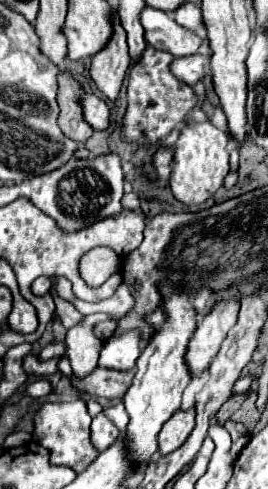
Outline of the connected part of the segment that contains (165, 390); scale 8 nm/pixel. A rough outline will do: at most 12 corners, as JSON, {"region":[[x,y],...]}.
{"region":[[162,284],[168,320],[124,394],[124,446],[140,470],[190,382],[190,294]]}

